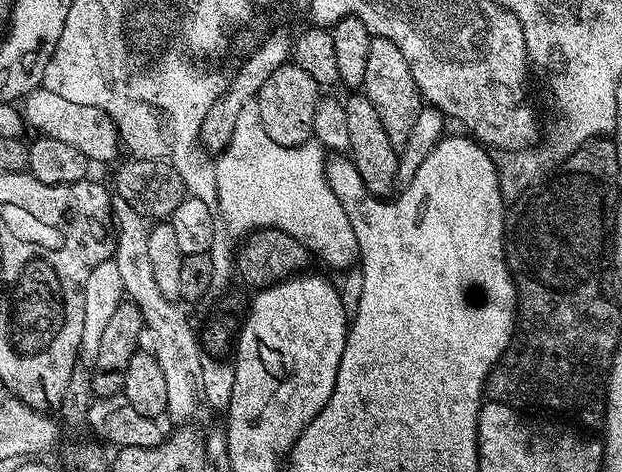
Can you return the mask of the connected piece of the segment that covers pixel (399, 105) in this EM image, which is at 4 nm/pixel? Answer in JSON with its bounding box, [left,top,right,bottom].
[360,38,424,149]

